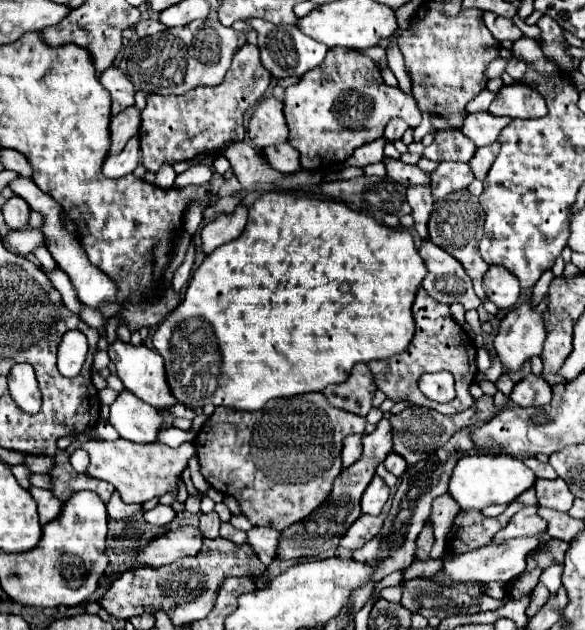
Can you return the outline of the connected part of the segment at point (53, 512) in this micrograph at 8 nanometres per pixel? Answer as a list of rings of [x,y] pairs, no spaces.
[[[30,487],[30,495],[36,499],[38,503],[38,513],[40,513],[40,523],[46,525],[48,521],[52,521],[54,517],[58,517],[60,509],[62,509],[62,501],[58,501],[50,489],[38,489],[38,487]]]

